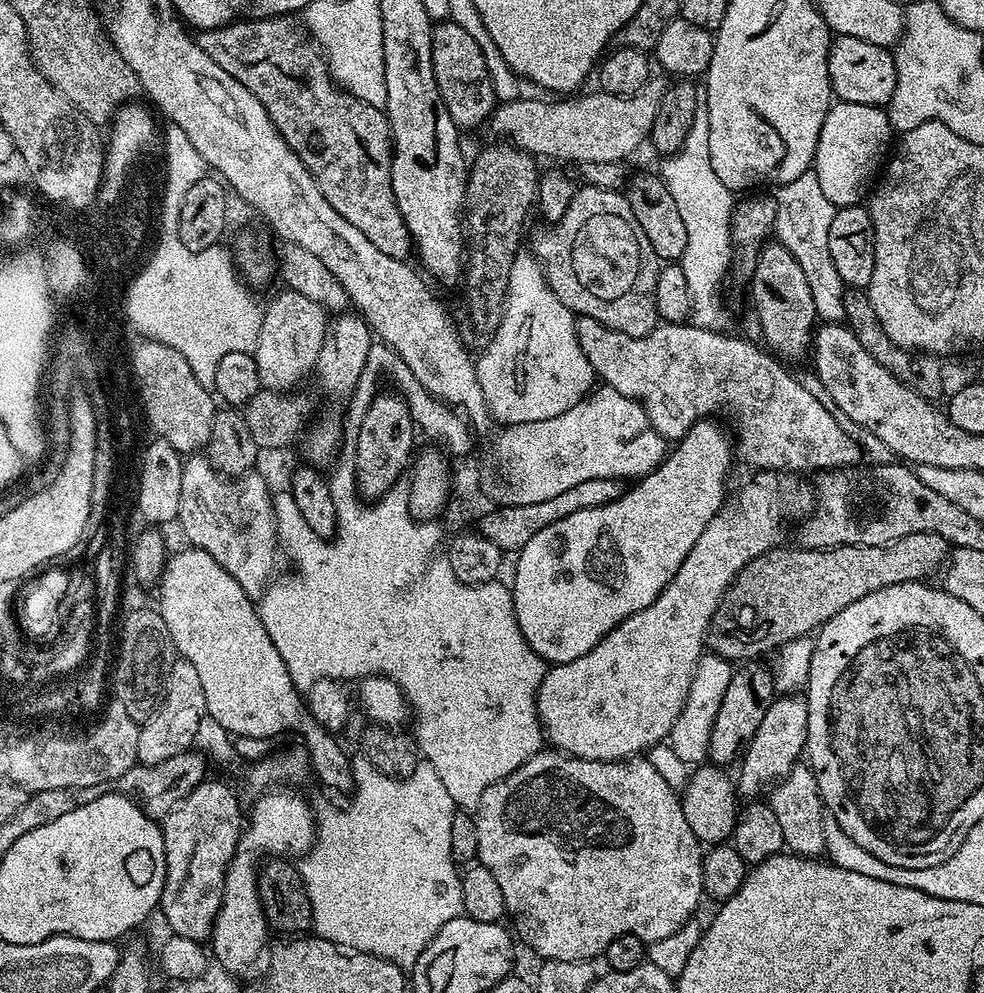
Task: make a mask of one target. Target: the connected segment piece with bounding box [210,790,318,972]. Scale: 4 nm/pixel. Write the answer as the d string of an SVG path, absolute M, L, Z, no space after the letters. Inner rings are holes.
M268 790L259 797L260 800L252 810L252 817L247 817L246 827L240 833L240 841L236 847L234 858L228 867L228 873L224 879L224 897L222 898L222 906L216 915L216 921L212 927L210 937L210 952L216 960L228 972L244 972L256 959L261 959L262 953L265 951L266 945L269 943L270 929L268 920L264 916L264 904L260 900L260 891L256 885L256 877L258 869L265 858L280 858L288 851L302 854L312 847L312 842L316 838L317 817L312 817L312 808L306 804L294 792L276 792L277 790Z

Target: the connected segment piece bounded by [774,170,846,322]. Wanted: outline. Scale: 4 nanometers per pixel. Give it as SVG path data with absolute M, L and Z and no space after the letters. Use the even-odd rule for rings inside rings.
M809 170L798 174L794 182L786 182L775 189L774 199L776 201L776 227L774 229L775 239L790 254L794 256L794 262L802 266L802 274L806 274L806 283L810 286L810 295L814 297L814 310L817 317L824 322L840 322L844 317L844 294L846 286L842 278L838 278L838 270L834 270L834 262L830 259L830 222L834 222L834 214L837 207L826 198L822 191L822 186L818 183L818 174L814 170Z

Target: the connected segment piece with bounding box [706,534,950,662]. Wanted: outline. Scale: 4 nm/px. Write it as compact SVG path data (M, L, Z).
M906 534L890 544L866 546L865 544L844 544L841 548L784 548L777 546L765 556L751 560L734 578L734 582L724 591L718 610L708 627L707 647L725 662L740 662L751 644L765 640L773 650L779 649L791 640L799 640L815 633L834 614L846 610L858 598L874 594L886 586L905 584L911 580L920 582L932 571L939 569L950 555L950 545L946 538L938 534Z

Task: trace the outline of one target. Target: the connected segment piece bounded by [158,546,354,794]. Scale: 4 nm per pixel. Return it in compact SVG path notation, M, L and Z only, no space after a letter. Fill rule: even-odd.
M184 546L181 552L173 551L165 559L163 572L158 579L159 586L159 614L164 619L179 659L190 662L194 670L198 670L198 679L206 694L207 715L212 716L236 738L249 736L271 741L272 736L280 736L283 732L297 732L308 751L308 760L317 778L328 788L337 788L345 794L351 793L354 785L349 753L344 753L336 745L332 737L335 735L312 719L306 711L305 701L290 678L290 670L286 670L286 662L282 662L282 654L274 650L274 642L270 642L270 634L266 634L266 626L262 626L253 597L247 596L242 586L238 586L238 582L234 582L234 578L230 578L230 574L226 574L226 570L222 570L222 566L218 566L218 562L206 554L206 550L191 546Z

